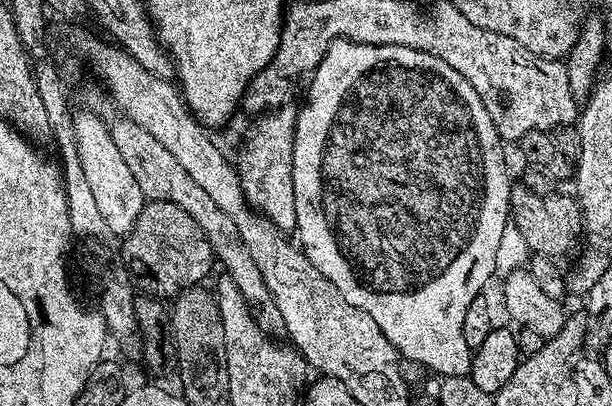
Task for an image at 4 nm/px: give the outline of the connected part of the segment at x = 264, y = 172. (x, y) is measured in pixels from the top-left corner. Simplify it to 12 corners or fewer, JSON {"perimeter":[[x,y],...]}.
{"perimeter":[[296,112],[263,113],[238,160],[244,198],[275,228],[296,226]]}

